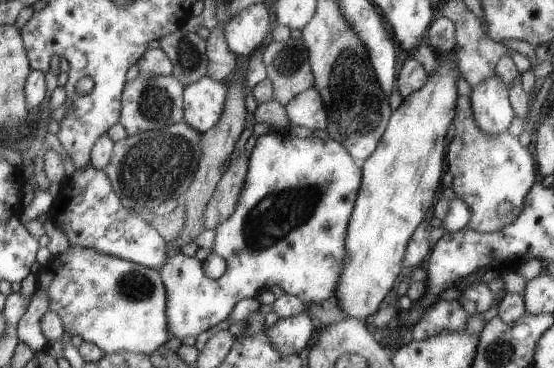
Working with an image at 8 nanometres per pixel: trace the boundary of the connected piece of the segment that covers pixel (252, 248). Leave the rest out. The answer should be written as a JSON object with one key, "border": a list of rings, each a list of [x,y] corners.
{"border":[[[280,129],[258,137],[249,156],[244,182],[242,183],[242,187],[240,187],[234,210],[228,219],[222,221],[220,225],[216,225],[213,230],[214,245],[212,245],[212,251],[210,253],[220,256],[225,261],[226,269],[224,273],[218,279],[210,279],[204,274],[202,269],[203,261],[198,261],[194,257],[187,257],[181,252],[168,257],[158,270],[160,276],[163,277],[163,283],[167,289],[166,313],[171,337],[176,337],[180,340],[186,336],[197,337],[201,332],[209,330],[226,319],[238,301],[245,298],[256,299],[262,291],[270,289],[272,285],[280,286],[284,294],[298,297],[302,301],[304,312],[308,311],[310,305],[324,303],[324,299],[331,298],[332,295],[335,295],[345,266],[345,256],[347,255],[348,223],[350,222],[351,212],[354,210],[355,199],[359,194],[358,185],[362,185],[362,181],[363,175],[360,175],[360,167],[354,163],[354,157],[342,143],[338,143],[334,139],[326,138],[322,140],[316,139],[316,137],[300,138],[290,135],[290,133],[282,133]]]}

